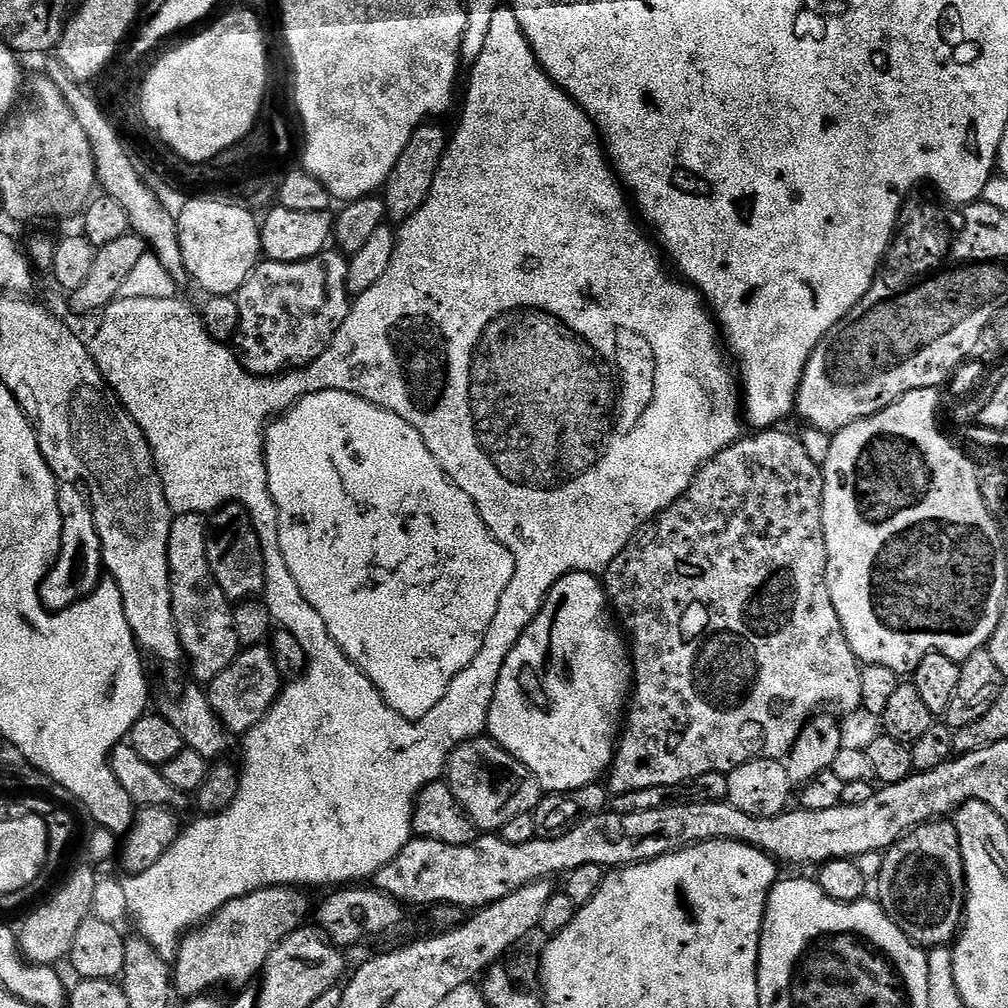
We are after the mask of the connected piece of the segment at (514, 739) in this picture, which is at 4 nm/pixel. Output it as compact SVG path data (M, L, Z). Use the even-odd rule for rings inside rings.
M571 572L563 576L550 590L550 594L544 599L544 605L540 607L540 613L534 618L534 622L530 622L530 626L524 631L522 638L518 638L518 646L514 646L514 650L510 650L510 658L506 658L506 662L502 666L502 674L498 674L498 686L494 690L494 702L490 706L486 732L491 739L496 741L498 746L502 746L511 756L518 758L518 762L522 762L522 766L526 766L532 771L534 778L538 778L541 789L545 793L578 790L587 784L597 783L611 769L612 758L622 731L622 721L625 719L626 709L630 704L630 693L633 687L634 677L630 648L626 643L625 633L618 627L617 621L610 611L610 601L603 583L593 573Z

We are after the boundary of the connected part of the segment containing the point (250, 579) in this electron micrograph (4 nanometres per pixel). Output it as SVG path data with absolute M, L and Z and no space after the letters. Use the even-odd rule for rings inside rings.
M226 504L211 513L208 557L210 570L214 570L214 578L229 602L250 600L263 593L266 574L262 542L243 504Z

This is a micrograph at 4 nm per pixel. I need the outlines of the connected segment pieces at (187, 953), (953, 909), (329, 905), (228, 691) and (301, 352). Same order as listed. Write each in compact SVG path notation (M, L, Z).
M279 884L273 888L260 888L257 892L251 892L245 896L234 898L226 902L217 910L209 920L204 921L199 928L193 928L180 941L180 947L176 949L174 957L174 988L181 997L191 998L211 993L212 988L219 984L229 984L235 990L243 989L252 979L263 973L270 954L279 946L284 937L294 934L299 928L305 927L307 916L314 912L314 900L307 896L305 889L300 886Z
M937 818L913 828L883 855L878 903L885 914L904 931L906 938L925 950L951 945L964 923L966 895L964 862L955 823Z
M344 886L339 890L329 891L332 893L321 904L319 901L315 909L315 919L320 919L319 931L341 950L356 948L379 936L388 936L404 920L405 905L375 886L364 887L368 886Z
M268 646L244 648L234 658L234 662L230 662L230 666L218 674L218 678L206 685L206 695L210 706L214 706L214 714L232 734L246 734L254 725L262 722L281 691L282 677L272 657L271 647Z
M325 250L318 253L314 258L306 258L302 262L274 262L273 260L265 259L257 264L256 269L248 275L246 282L240 287L240 291L235 293L234 299L238 302L238 314L240 315L240 330L236 333L234 351L242 367L255 376L281 376L283 372L292 372L296 368L305 368L307 364L317 360L328 349L334 334L338 334L342 322L346 322L348 317L350 307L348 260L336 250Z

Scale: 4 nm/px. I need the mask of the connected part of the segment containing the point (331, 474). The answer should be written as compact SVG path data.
M334 388L315 392L304 396L284 415L275 417L264 434L264 461L270 494L278 506L278 542L286 557L286 566L290 566L290 574L294 574L294 582L298 582L298 590L302 590L302 598L322 614L330 638L334 638L348 659L374 682L390 710L407 720L426 718L426 714L446 698L450 682L454 682L456 675L474 662L474 654L482 650L482 638L486 638L486 630L490 630L490 622L494 622L494 614L498 614L498 602L502 602L502 594L506 594L506 586L510 586L510 578L514 578L516 563L510 550L506 550L506 546L494 538L486 522L482 522L482 514L478 514L470 494L462 491L442 470L426 442L422 442L422 434L418 434L410 422L398 418L398 414L379 408L357 393L338 392Z

